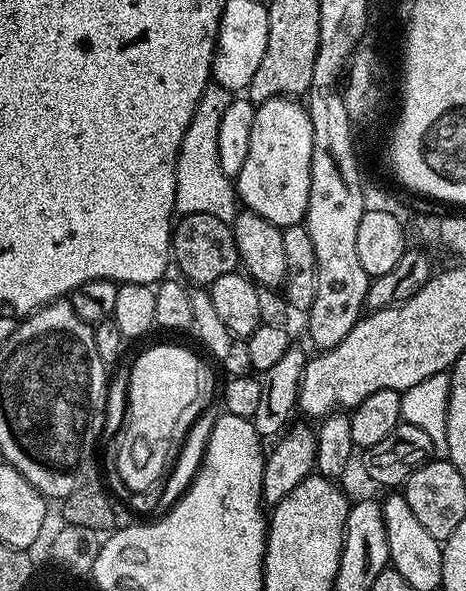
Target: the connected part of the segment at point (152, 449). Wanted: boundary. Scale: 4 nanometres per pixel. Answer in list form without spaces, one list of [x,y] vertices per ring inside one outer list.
[[[152,346],[133,360],[128,374],[128,415],[116,442],[117,470],[133,495],[151,491],[153,484],[165,477],[170,466],[168,453],[174,450],[171,437],[181,411],[197,395],[197,371],[201,363],[195,352],[184,346]]]

